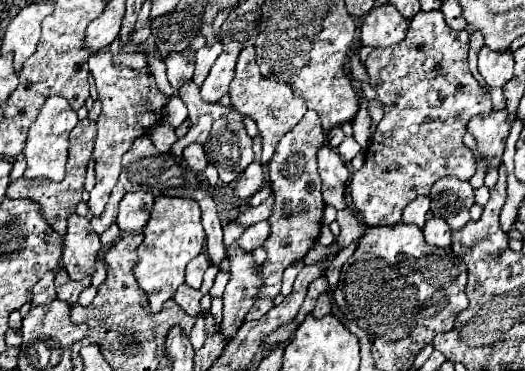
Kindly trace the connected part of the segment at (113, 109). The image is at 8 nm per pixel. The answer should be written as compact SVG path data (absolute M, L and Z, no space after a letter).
M103 47L101 51L93 53L89 57L89 71L95 79L99 101L103 105L103 111L97 119L97 141L93 149L95 157L95 173L97 173L97 185L91 191L91 197L87 201L89 209L95 217L99 217L105 209L105 203L111 195L111 189L115 187L121 171L121 157L131 147L131 143L143 135L149 127L161 121L161 109L167 101L167 97L155 87L155 79L149 73L139 73L129 67L117 67L113 65L113 55L109 47Z

